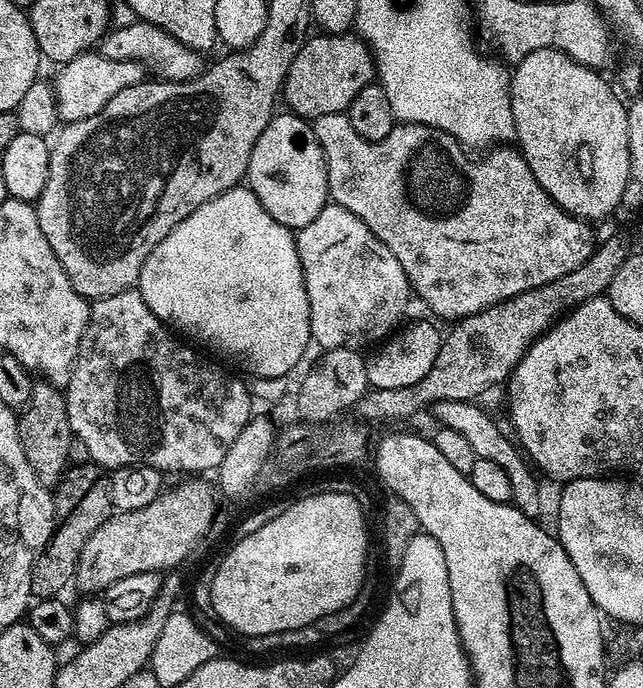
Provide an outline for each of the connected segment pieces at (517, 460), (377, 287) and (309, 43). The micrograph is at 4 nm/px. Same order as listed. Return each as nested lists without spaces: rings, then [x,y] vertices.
[[[439,400],[434,405],[434,411],[443,427],[458,430],[458,434],[462,434],[468,439],[476,457],[494,462],[497,466],[502,466],[502,470],[506,470],[506,478],[510,478],[510,490],[512,491],[511,503],[516,505],[516,509],[530,518],[539,517],[538,496],[542,484],[541,481],[536,481],[537,473],[530,467],[529,461],[522,455],[521,449],[510,439],[509,433],[507,431],[504,433],[479,408],[478,404],[466,400]]]
[[[329,202],[295,237],[310,302],[312,340],[320,343],[321,349],[360,350],[363,344],[391,337],[401,327],[410,297],[406,270],[355,214]]]
[[[316,34],[303,41],[284,76],[282,100],[295,115],[311,122],[322,114],[347,113],[350,102],[374,80],[374,61],[370,49],[356,34]]]

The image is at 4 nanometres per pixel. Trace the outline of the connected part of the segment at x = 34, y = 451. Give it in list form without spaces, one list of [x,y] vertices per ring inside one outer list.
[[[47,382],[33,383],[28,407],[18,416],[18,434],[22,442],[22,450],[26,454],[26,462],[30,462],[30,470],[45,488],[55,489],[55,484],[70,468],[68,455],[70,442],[73,440],[70,418],[66,414],[64,392]]]

